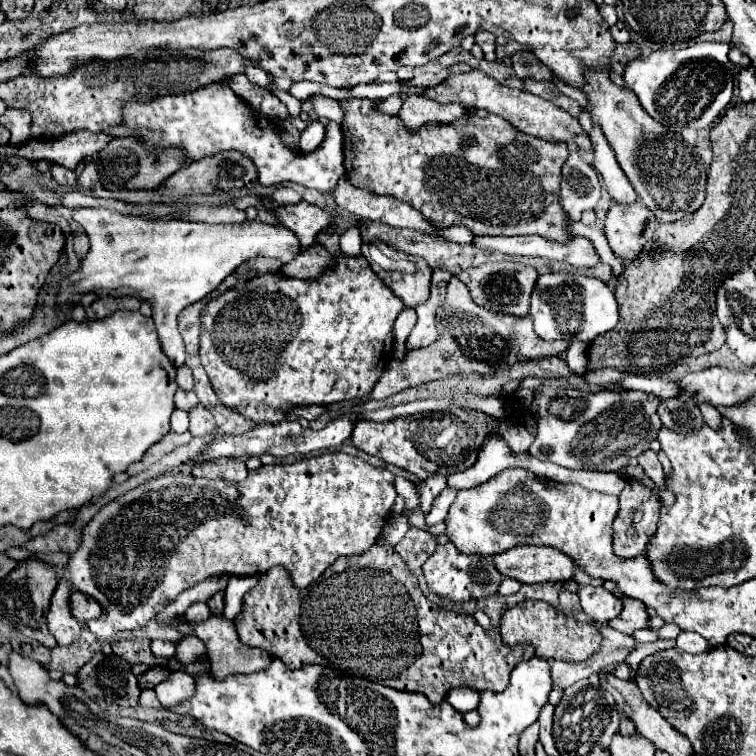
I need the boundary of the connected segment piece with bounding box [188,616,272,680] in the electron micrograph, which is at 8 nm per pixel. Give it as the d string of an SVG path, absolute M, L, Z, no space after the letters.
M210 616L204 622L188 622L194 628L194 634L206 644L208 650L208 660L212 666L212 672L218 680L226 678L228 674L250 674L258 670L266 670L272 662L272 656L266 654L262 648L248 648L246 644L240 642L236 626L226 620L224 616Z

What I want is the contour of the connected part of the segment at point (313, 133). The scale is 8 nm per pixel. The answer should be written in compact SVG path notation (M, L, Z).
M310 122L308 128L300 136L300 148L304 152L312 152L320 146L322 140L324 140L324 124L322 122Z

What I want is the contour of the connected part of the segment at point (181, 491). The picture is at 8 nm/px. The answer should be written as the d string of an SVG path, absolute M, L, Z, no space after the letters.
M322 452L318 456L306 456L302 460L296 460L292 464L272 464L272 466L260 466L258 470L252 470L250 476L244 482L232 484L232 482L224 482L224 480L208 480L208 478L194 478L188 472L166 472L158 478L152 478L140 486L136 486L134 490L126 492L124 496L112 500L110 504L106 504L82 530L82 544L80 548L70 554L68 558L68 580L76 590L86 592L88 596L94 596L94 600L98 604L102 604L102 614L96 620L90 620L88 626L90 630L100 636L100 638L110 638L116 632L122 630L136 630L146 626L148 620L152 620L162 608L166 608L180 592L184 592L186 588L210 578L210 576L256 576L256 574L264 574L268 572L268 568L274 566L282 566L288 570L292 584L296 584L296 588L306 588L308 584L312 584L336 558L340 556L352 556L352 554L360 554L366 552L372 544L378 542L378 536L382 532L382 528L388 522L388 514L392 514L392 506L396 500L396 490L394 490L394 474L384 470L384 468L374 468L370 466L366 460L362 460L360 456L352 456L352 454L344 454L344 452Z

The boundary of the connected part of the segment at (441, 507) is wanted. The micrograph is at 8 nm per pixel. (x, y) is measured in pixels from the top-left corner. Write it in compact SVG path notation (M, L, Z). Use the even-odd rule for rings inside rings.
M444 490L436 500L434 500L434 506L432 506L432 510L430 510L430 514L426 516L426 522L430 524L430 526L434 526L434 524L438 524L438 522L442 522L444 518L446 518L446 508L450 506L450 502L456 498L456 492L452 492L452 490Z

